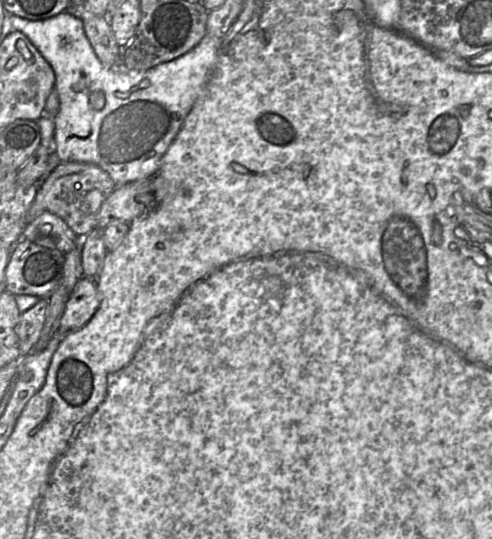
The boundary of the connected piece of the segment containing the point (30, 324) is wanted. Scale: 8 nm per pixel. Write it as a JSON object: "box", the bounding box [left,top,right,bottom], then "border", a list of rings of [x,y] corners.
{"box":[16,298,48,355],"border":[[[40,298],[33,307],[21,313],[19,322],[16,325],[21,355],[27,355],[32,352],[39,341],[46,321],[48,305],[47,298]]]}

